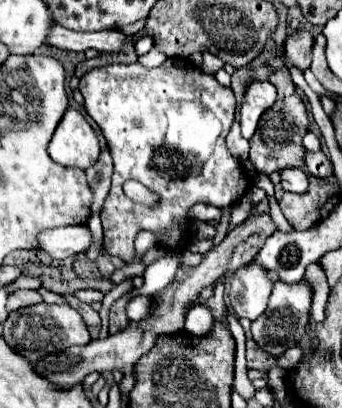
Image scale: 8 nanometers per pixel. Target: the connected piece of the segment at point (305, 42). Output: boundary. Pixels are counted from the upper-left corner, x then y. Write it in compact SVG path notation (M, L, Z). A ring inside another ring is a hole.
M300 29L300 31L294 31L292 35L288 35L288 39L284 43L284 53L290 57L294 67L298 67L300 71L306 71L310 67L310 59L312 59L312 45L314 45L314 39L312 39L310 31Z

